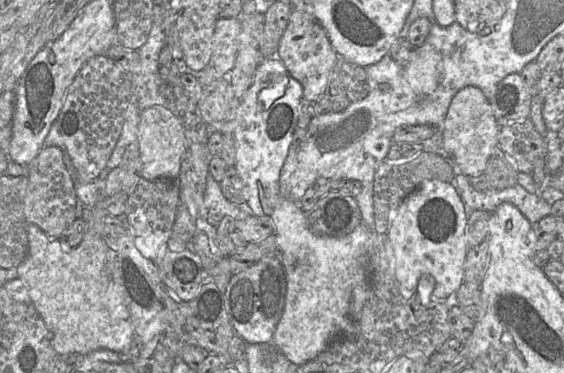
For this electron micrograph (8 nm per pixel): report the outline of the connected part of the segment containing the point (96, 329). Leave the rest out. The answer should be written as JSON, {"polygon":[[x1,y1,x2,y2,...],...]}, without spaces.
{"polygon":[[101,200,92,208,87,222,87,231,79,246,68,246,60,238,48,236,35,224,26,224,29,251,26,259,17,268,19,278,25,283,30,299,47,326,53,349,59,356,80,357,98,349,107,349,121,355,129,352,135,340,135,332,121,284,121,265,118,255,102,238,102,222,105,210]]}

